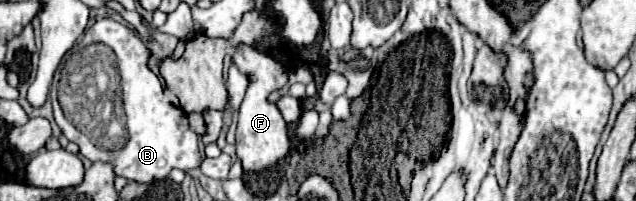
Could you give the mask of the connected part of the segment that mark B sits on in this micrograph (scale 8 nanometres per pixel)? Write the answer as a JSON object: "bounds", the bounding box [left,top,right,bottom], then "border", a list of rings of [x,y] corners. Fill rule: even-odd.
{"bounds":[55,18,199,182],"border":[[[103,18],[103,20],[97,20],[83,36],[81,44],[107,44],[113,52],[115,52],[115,58],[119,60],[119,76],[121,76],[121,92],[123,92],[123,112],[125,112],[125,120],[127,120],[127,144],[123,144],[123,148],[115,148],[115,152],[103,152],[103,148],[95,148],[95,144],[91,144],[89,136],[83,136],[83,132],[79,132],[71,122],[65,120],[61,108],[55,106],[55,122],[57,126],[63,130],[63,134],[75,142],[79,146],[79,152],[89,158],[91,162],[107,162],[115,168],[115,176],[123,176],[127,178],[129,182],[155,182],[155,180],[163,180],[169,176],[169,172],[173,168],[179,168],[183,172],[191,170],[191,168],[197,168],[199,166],[199,146],[197,146],[197,134],[189,128],[187,124],[187,118],[185,118],[185,112],[181,108],[175,108],[171,106],[165,96],[163,96],[163,86],[161,86],[161,80],[157,74],[153,74],[149,68],[147,68],[147,48],[145,44],[133,34],[133,30],[129,30],[127,26],[111,20],[111,18]]]}

